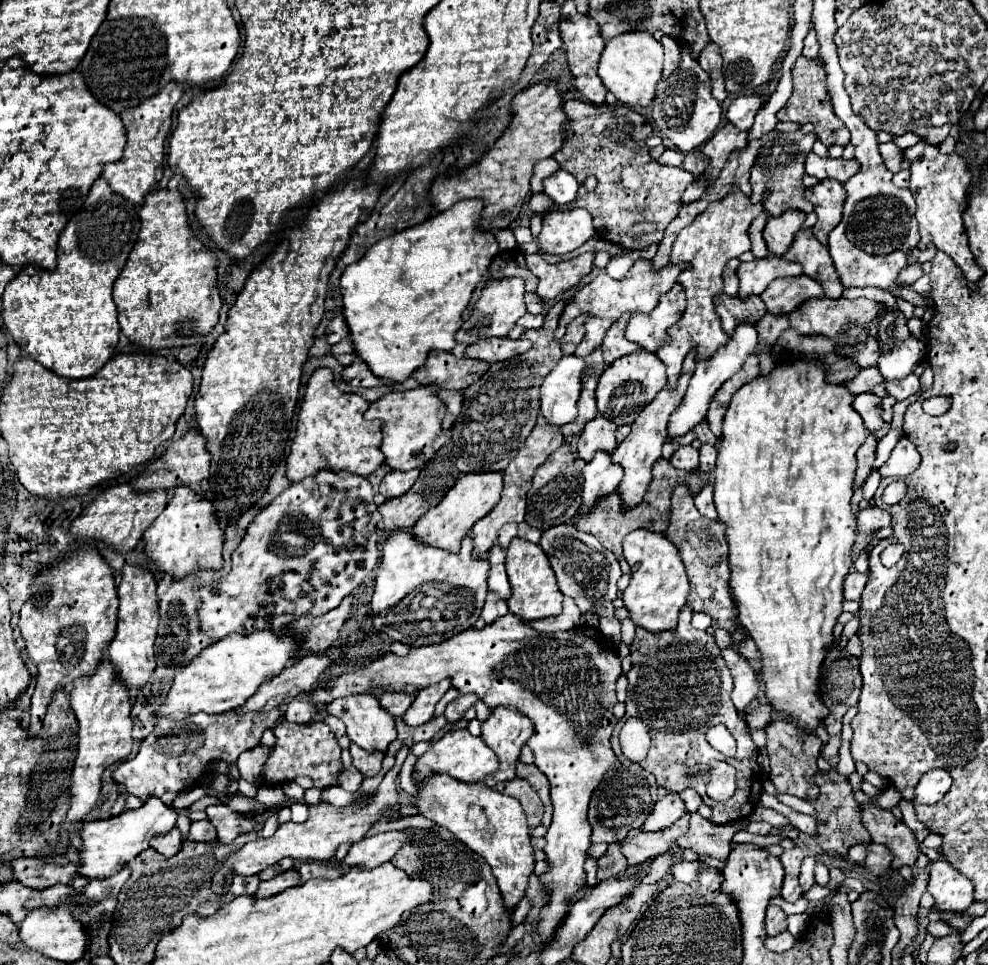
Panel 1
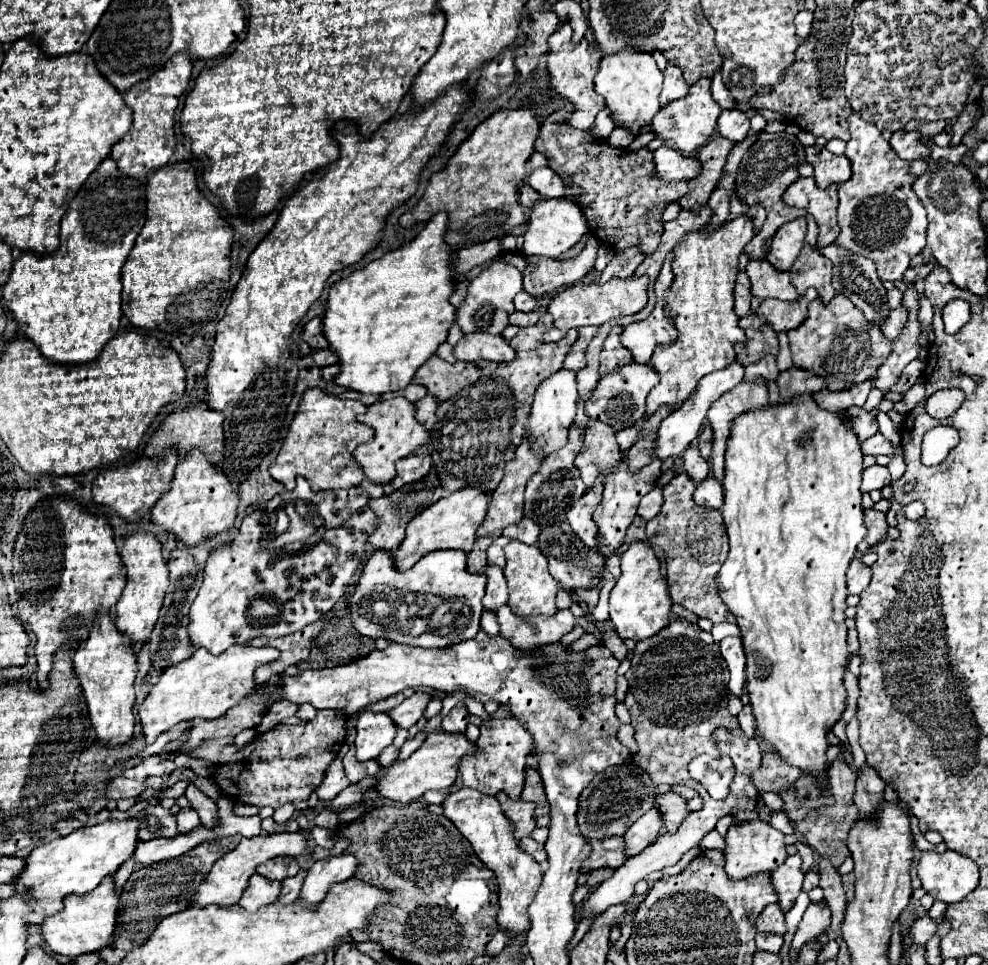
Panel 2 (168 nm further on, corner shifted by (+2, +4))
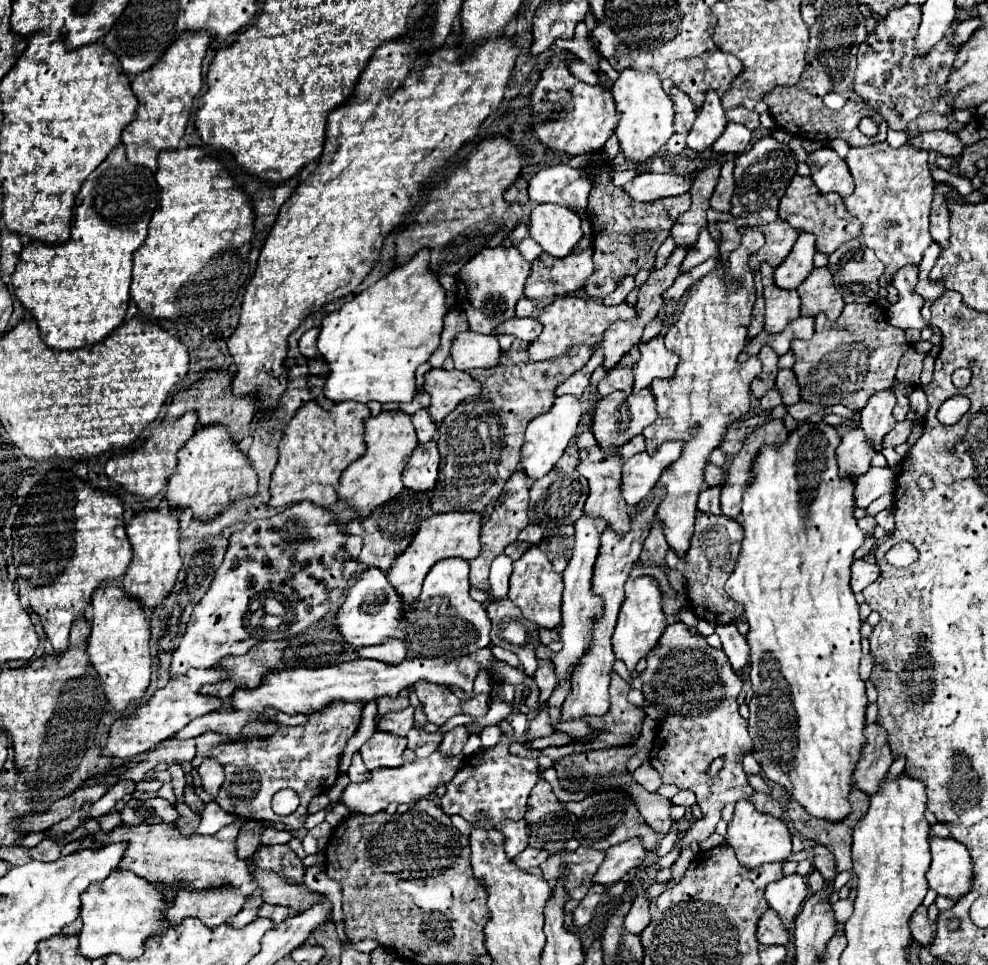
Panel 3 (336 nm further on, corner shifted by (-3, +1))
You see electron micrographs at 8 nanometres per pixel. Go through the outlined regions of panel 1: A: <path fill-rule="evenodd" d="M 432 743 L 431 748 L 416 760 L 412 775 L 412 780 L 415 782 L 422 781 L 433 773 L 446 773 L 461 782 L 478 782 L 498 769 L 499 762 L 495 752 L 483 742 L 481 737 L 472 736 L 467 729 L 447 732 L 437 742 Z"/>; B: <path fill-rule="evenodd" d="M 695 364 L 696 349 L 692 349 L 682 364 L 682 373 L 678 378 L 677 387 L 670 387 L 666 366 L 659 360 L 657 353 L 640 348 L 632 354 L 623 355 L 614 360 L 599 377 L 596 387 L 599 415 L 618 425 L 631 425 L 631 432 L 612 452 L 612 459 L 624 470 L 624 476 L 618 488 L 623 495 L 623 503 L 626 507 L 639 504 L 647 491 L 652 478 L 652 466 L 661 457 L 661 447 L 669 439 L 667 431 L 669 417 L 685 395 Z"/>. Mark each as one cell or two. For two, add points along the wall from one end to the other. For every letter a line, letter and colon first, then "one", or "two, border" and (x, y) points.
A: one
B: two, border (667, 385), (639, 412), (631, 424)

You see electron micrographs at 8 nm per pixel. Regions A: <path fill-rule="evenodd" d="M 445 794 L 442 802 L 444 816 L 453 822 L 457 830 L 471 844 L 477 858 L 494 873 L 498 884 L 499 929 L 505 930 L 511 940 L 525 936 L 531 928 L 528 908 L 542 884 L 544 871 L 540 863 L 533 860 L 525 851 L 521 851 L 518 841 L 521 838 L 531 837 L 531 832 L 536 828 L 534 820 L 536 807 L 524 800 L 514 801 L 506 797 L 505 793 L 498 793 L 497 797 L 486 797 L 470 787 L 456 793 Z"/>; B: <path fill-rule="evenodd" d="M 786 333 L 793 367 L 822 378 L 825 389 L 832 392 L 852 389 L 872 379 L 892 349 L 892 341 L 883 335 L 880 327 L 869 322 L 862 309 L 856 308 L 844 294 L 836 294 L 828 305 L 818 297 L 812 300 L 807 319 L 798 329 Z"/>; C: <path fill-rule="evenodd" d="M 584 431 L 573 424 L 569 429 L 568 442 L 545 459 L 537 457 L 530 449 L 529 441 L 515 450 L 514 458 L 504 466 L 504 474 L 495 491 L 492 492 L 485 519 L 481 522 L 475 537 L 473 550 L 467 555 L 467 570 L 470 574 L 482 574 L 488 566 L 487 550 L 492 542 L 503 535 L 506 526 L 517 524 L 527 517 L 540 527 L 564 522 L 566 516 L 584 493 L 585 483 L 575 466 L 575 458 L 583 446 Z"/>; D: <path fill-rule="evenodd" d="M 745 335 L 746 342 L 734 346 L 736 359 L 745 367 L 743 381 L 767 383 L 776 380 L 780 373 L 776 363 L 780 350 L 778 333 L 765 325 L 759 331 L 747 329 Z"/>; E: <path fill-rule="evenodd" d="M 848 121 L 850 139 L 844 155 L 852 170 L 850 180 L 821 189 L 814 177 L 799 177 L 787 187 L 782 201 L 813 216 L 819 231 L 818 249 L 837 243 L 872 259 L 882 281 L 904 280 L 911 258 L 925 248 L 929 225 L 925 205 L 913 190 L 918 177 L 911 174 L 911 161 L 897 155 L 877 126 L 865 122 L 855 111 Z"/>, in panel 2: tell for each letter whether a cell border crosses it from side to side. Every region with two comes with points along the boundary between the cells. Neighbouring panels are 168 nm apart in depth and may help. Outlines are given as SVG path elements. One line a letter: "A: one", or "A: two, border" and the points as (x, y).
A: two, border (496, 797), (495, 799), (501, 812), (512, 826), (512, 835), (518, 840)
B: one
C: two, border (542, 459), (528, 478), (524, 488), (524, 516)
D: two, border (775, 357), (772, 354), (768, 354), (745, 367)
E: two, border (838, 185), (837, 223), (839, 232), (835, 240), (836, 242)

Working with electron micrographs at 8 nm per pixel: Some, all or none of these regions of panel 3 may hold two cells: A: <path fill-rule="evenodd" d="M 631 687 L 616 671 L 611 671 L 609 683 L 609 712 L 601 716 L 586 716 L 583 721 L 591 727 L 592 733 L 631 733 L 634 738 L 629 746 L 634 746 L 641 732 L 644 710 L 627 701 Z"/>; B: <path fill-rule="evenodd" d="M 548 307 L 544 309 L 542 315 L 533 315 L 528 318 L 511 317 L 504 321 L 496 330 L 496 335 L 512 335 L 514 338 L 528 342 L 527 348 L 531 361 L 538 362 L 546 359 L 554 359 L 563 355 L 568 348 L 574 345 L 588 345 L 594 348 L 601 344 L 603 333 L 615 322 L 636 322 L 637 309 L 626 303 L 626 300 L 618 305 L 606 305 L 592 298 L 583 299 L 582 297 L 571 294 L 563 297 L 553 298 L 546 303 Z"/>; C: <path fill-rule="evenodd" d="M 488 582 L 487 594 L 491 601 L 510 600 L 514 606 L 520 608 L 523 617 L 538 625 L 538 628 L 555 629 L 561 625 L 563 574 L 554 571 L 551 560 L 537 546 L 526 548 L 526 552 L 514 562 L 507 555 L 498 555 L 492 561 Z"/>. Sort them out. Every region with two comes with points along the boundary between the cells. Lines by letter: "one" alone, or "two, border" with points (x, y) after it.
A: one
B: two, border (536, 315), (535, 317), (542, 327), (539, 334), (528, 342)
C: two, border (513, 562), (509, 574), (506, 598)

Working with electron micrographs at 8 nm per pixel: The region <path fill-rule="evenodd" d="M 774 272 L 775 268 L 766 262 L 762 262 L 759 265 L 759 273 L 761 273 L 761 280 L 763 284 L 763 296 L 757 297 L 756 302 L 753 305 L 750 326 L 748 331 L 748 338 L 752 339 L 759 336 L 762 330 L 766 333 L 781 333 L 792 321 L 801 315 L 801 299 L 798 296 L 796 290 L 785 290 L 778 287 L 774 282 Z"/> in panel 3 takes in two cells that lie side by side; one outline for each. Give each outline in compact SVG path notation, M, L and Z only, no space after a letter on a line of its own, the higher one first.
M766 262L759 265L765 300L764 328L766 333L781 333L792 321L801 315L801 299L796 290L785 290L774 282L775 268Z
M764 296L757 297L751 313L750 326L749 329L747 329L749 339L759 336L759 334L763 330L764 312L765 312Z

